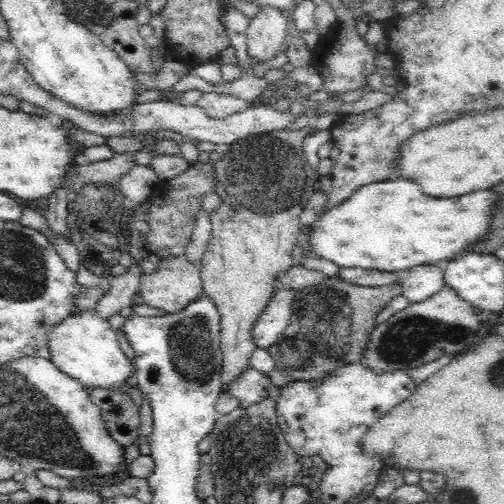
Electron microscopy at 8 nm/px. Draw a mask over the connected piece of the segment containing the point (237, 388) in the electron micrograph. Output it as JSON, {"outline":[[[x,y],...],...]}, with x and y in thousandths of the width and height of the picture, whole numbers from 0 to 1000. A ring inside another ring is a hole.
{"outline":[[[492,728],[448,762],[448,778],[476,798],[482,812],[532,792],[532,772],[538,766],[534,746],[506,730]]]}

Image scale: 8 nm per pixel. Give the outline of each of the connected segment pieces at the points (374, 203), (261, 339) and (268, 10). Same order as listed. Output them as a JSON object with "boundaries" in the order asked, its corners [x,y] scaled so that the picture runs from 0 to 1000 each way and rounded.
{"boundaries":[[[[798,353],[740,361],[714,369],[667,409],[649,403],[627,413],[627,433],[605,458],[611,504],[631,508],[637,518],[663,524],[669,534],[718,532],[802,544],[825,528],[881,524],[897,518],[944,480],[968,456],[972,425],[980,409],[976,379],[948,377],[909,393],[841,393],[829,367]]],[[[546,575],[496,659],[506,688],[534,692],[560,667],[575,641],[587,583],[579,575]]],[[[540,12],[512,16],[490,56],[490,107],[524,125],[544,115],[569,71],[569,40],[560,20]]]]}

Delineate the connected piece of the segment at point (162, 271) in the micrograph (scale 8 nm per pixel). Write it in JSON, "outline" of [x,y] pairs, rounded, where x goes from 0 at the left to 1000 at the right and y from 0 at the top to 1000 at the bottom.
{"outline":[[[359,504],[351,512],[321,514],[313,522],[310,540],[278,552],[278,565],[276,579],[288,601],[331,623],[359,619],[369,607],[377,607],[381,599],[405,585],[397,530],[373,518],[367,504]]]}

